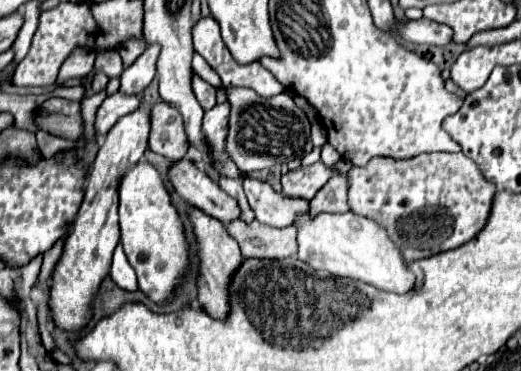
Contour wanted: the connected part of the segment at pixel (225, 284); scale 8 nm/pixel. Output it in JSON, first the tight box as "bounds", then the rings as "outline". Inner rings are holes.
{"bounds":[187,208,243,318],"outline":[[[189,208],[187,216],[189,216],[191,224],[193,224],[193,234],[195,234],[195,242],[197,242],[197,258],[199,258],[197,290],[199,290],[199,302],[213,318],[225,318],[227,316],[227,306],[229,306],[227,288],[229,288],[229,280],[231,280],[233,272],[243,262],[241,250],[239,250],[235,238],[231,238],[225,232],[223,224],[217,218],[211,218],[209,214],[203,214],[203,210],[199,210],[199,208]]]}

